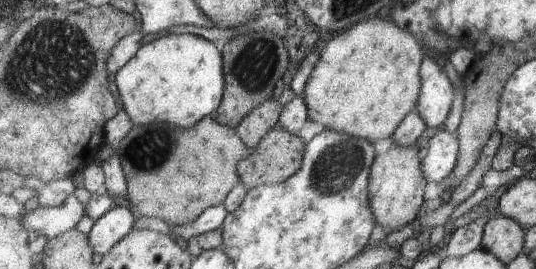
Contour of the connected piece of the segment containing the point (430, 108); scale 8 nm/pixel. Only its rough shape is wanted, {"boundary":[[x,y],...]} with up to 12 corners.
{"boundary":[[431,56],[420,68],[418,109],[429,127],[447,120],[455,88]]}

